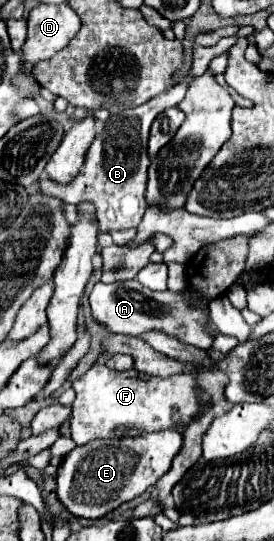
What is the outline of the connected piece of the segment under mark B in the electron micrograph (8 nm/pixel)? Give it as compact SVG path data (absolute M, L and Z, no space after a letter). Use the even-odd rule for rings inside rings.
M251 25L242 26L235 36L223 38L216 45L203 47L194 45L194 65L192 71L186 79L182 79L178 85L174 85L170 91L134 107L134 109L124 109L116 115L110 115L110 119L106 121L104 129L96 135L94 143L88 147L86 151L86 161L84 167L80 171L78 177L74 177L68 185L60 185L54 181L42 181L42 193L48 193L52 197L64 199L66 203L72 205L82 205L82 203L90 203L96 209L96 223L100 231L114 231L114 229L130 229L136 227L140 223L140 217L144 215L146 209L146 199L144 199L144 191L146 191L146 179L148 179L148 133L150 133L150 125L152 121L158 117L158 113L162 113L168 107L174 107L180 103L180 99L186 93L186 85L194 79L200 77L202 73L206 73L208 63L226 52L234 45L238 37L247 37L255 31Z

